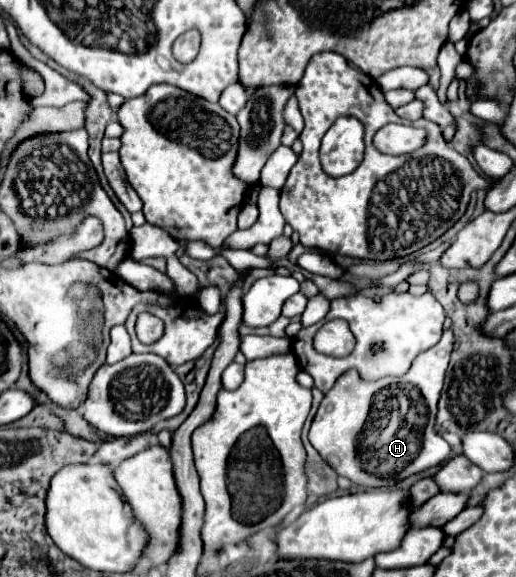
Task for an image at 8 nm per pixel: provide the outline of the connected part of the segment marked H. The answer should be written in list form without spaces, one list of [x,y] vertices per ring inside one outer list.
[[[451,329],[443,333],[441,341],[431,349],[423,351],[411,365],[411,369],[401,377],[383,377],[377,381],[365,381],[355,369],[345,371],[337,383],[325,393],[317,415],[309,429],[309,441],[319,451],[319,455],[333,467],[337,475],[347,477],[351,483],[379,489],[379,487],[393,487],[395,483],[425,471],[429,467],[437,467],[449,459],[451,447],[443,441],[433,425],[437,413],[437,401],[443,387],[445,369],[449,363],[449,355],[453,351],[453,333]]]

